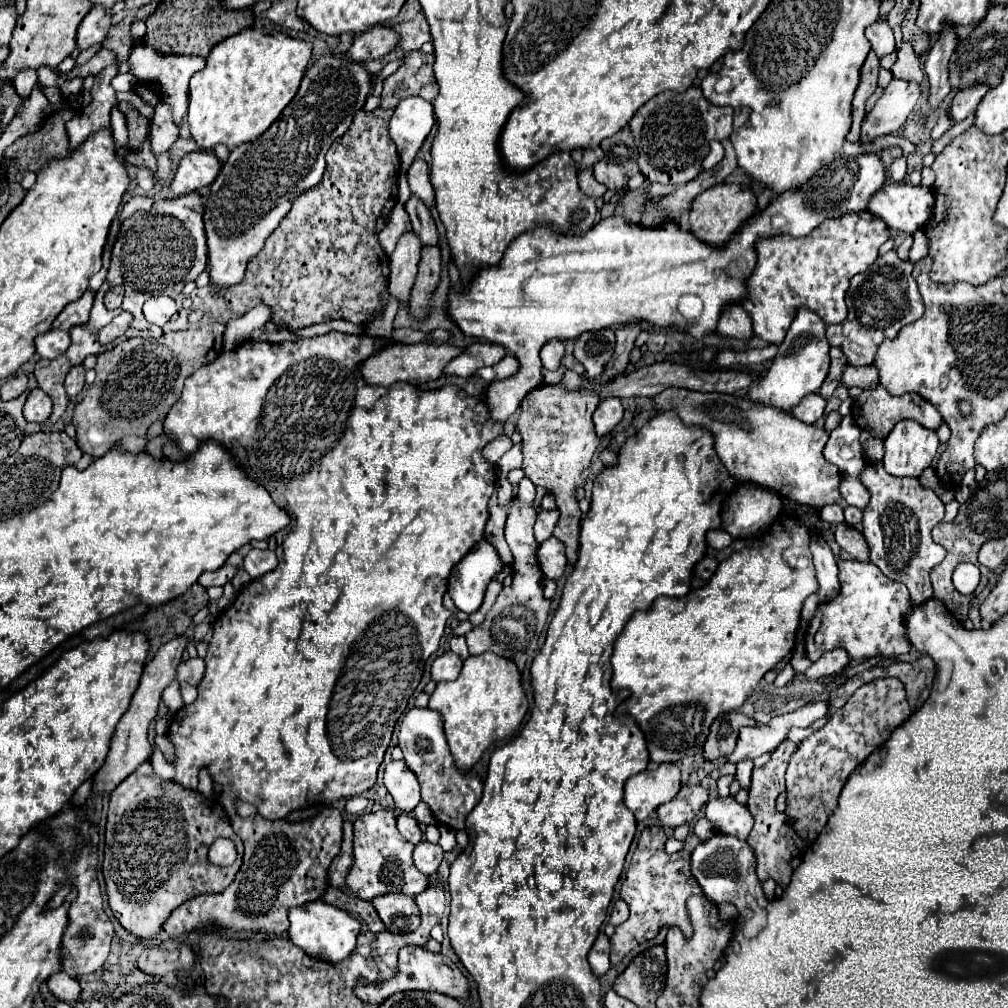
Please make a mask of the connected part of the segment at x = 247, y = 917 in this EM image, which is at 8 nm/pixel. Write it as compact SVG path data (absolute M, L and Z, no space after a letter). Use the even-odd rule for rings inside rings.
M324 808L316 818L288 826L284 820L272 822L264 820L262 816L234 816L232 828L244 842L244 862L238 876L224 892L202 894L178 906L170 914L170 920L164 924L164 930L170 936L182 936L200 926L220 926L234 932L252 930L256 934L272 934L274 938L278 938L290 928L288 910L318 900L328 888L326 868L340 852L342 844L342 816L338 810ZM218 914L222 916L218 918Z

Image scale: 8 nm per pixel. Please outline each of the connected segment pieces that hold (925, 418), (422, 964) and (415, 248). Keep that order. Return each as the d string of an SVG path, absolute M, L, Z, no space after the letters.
M878 384L876 388L864 390L864 392L856 398L856 408L854 408L854 410L856 410L856 412L854 412L856 424L858 424L860 428L868 430L874 438L880 438L880 440L886 438L886 434L892 430L894 422L900 422L900 420L904 420L904 418L912 418L912 420L916 420L916 422L920 422L922 426L932 428L932 430L936 430L936 428L942 424L940 412L938 412L926 398L922 398L920 394L916 394L916 392L906 392L906 394L902 394L902 396L894 396L894 394L890 394L882 384Z
M406 946L398 954L398 972L388 978L388 980L378 980L372 984L366 984L364 980L358 980L354 994L358 1000L366 1004L380 1004L386 1000L386 996L392 996L392 992L402 992L402 990L428 990L428 992L442 992L452 998L466 998L468 996L468 980L460 972L460 968L446 956L434 954L422 946Z
M406 232L398 242L394 254L390 256L390 294L398 300L400 306L408 306L410 292L418 274L418 262L422 254L420 240Z

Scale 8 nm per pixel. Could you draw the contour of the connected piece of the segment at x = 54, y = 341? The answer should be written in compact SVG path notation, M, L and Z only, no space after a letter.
M50 330L36 338L36 354L40 358L56 358L70 346L70 334L64 330Z

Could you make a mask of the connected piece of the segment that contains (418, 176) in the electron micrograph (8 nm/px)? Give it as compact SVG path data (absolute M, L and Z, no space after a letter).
M416 158L408 170L408 184L410 184L410 190L416 198L424 200L426 206L432 208L434 204L434 190L432 190L432 184L430 184L430 170L428 170L428 164L422 160L422 158Z

